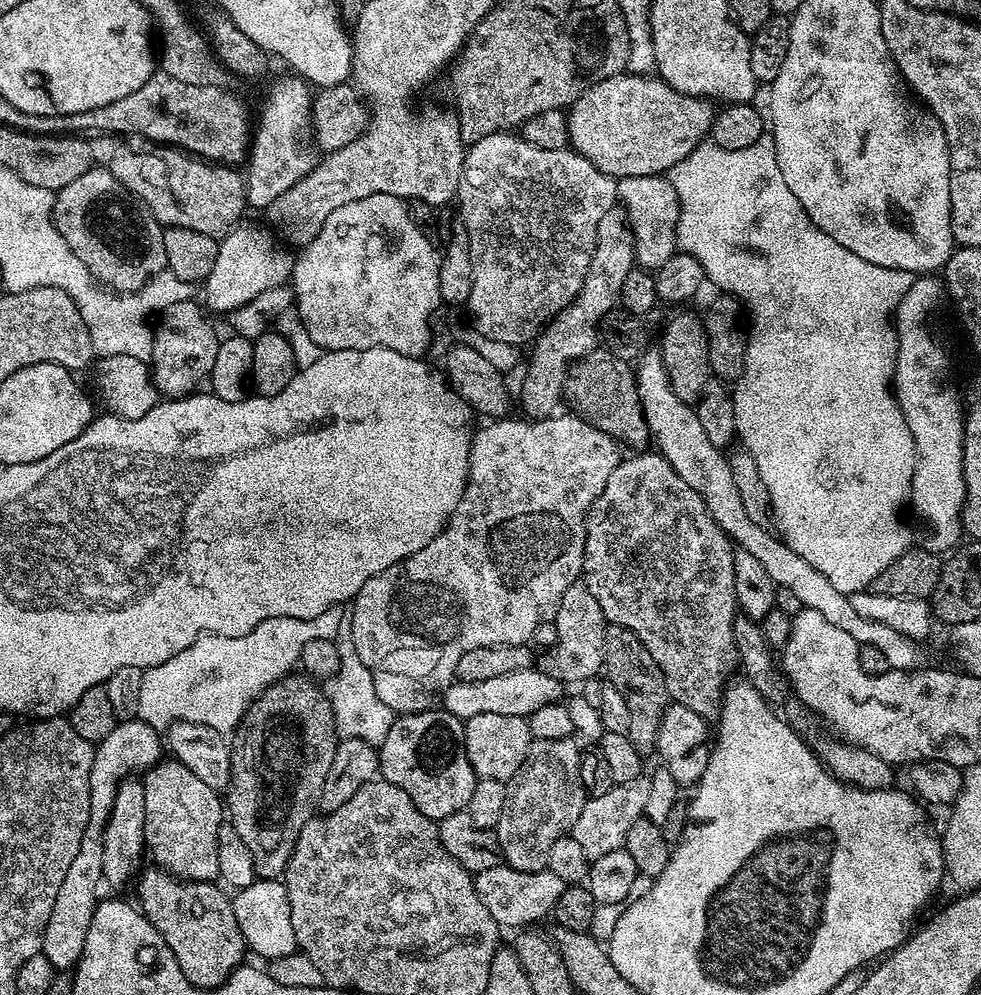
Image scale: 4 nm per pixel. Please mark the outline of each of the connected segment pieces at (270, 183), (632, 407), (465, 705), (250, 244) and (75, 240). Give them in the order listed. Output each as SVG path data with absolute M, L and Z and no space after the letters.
M280 74L275 77L276 81L268 88L268 97L260 108L260 117L255 117L254 131L250 136L250 147L246 161L246 175L244 176L244 194L249 205L252 204L260 210L266 210L274 198L286 194L294 182L306 178L310 170L318 163L317 153L310 143L310 125L312 123L312 102L314 92L301 77L295 74Z
M597 350L581 356L568 372L564 394L567 403L572 403L571 411L575 415L581 416L621 445L629 444L632 450L649 447L648 423L638 398L636 373L629 361L609 350Z
M533 666L526 670L514 670L514 674L501 674L499 678L486 678L486 682L456 680L444 689L442 707L463 721L474 718L474 714L514 714L527 718L534 710L557 703L561 699L560 688L561 681L550 678L539 667Z
M240 224L220 241L217 261L203 285L209 311L231 314L261 292L286 284L291 279L293 253L275 233L266 230Z
M94 166L82 174L82 178L74 178L70 186L62 186L56 193L56 201L52 207L52 222L58 234L70 246L70 250L90 270L96 283L119 294L122 292L137 292L143 288L152 277L165 271L166 246L164 245L164 228L153 218L152 213L131 196L114 178L107 167Z

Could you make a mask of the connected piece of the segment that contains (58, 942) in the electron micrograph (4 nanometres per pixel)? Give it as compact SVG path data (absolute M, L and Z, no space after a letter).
M137 718L121 719L102 738L94 748L94 762L90 766L90 818L86 830L82 834L82 846L78 854L74 854L74 862L66 870L66 878L62 878L62 887L54 897L54 910L50 914L50 922L46 922L46 930L42 938L41 953L57 970L75 969L80 961L82 946L86 946L86 930L90 930L92 911L96 909L98 895L96 887L101 887L104 871L102 870L102 844L104 827L112 809L118 786L129 779L130 773L143 774L162 760L162 736L157 729Z

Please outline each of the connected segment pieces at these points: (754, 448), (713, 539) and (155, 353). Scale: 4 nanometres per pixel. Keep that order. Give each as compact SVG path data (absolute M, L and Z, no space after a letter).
M765 134L762 138L758 138L758 142L754 142L754 146L746 146L746 150L722 150L722 146L705 142L699 144L690 154L686 154L686 158L682 158L682 162L678 162L672 167L672 171L667 173L666 178L674 186L674 190L678 194L678 202L680 203L680 220L676 223L676 247L681 252L698 258L698 262L702 266L707 283L713 284L714 287L720 288L721 293L731 294L737 300L743 302L752 311L752 320L750 316L750 335L748 338L748 348L744 351L744 373L734 381L734 387L731 389L731 397L733 402L734 418L736 419L736 435L739 443L748 449L748 453L754 458L754 462L758 462L758 471L761 472L766 486L770 490L770 498L772 499L772 519L774 528L777 533L792 547L794 554L802 554L802 558L806 558L806 562L810 562L810 566L814 566L814 570L818 570L821 574L826 574L826 579L834 585L838 590L849 594L854 592L865 591L874 582L874 578L878 574L882 574L882 570L886 570L886 566L890 566L890 562L894 562L906 550L904 544L904 524L900 521L900 507L905 507L906 501L910 496L910 485L914 478L914 466L916 465L916 443L910 434L910 430L906 426L906 418L902 414L899 402L896 401L894 391L894 377L896 374L896 329L894 327L894 313L898 302L902 298L902 294L906 294L906 290L910 290L914 279L913 273L906 270L898 270L897 268L887 268L886 266L874 266L874 262L866 262L866 258L858 258L858 254L854 254L850 250L846 250L846 246L838 246L838 242L834 242L834 238L830 238L830 234L826 234L822 230L818 230L818 226L814 226L814 222L806 214L806 210L802 210L802 202L798 202L798 198L794 198L794 194L790 190L790 186L786 186L786 181L782 178L782 170L778 170L778 154L774 150L774 142L771 135Z
M644 450L632 457L621 459L620 465L606 478L606 486L602 486L602 494L594 498L586 518L586 546L584 547L584 570L582 582L598 598L598 606L602 606L602 614L608 624L617 624L630 630L650 650L650 658L658 662L658 670L662 670L662 678L666 682L669 697L682 706L690 706L694 714L705 718L716 718L720 714L720 705L724 699L724 690L729 683L728 675L738 664L736 642L734 640L734 622L738 615L736 591L734 590L734 543L718 526L718 522L708 513L706 502L698 494L678 478L678 474L670 466L670 462L655 450Z
M195 299L174 302L155 325L150 371L161 397L179 398L195 393L199 389L196 387L209 379L214 366L221 341L216 338L211 322L204 317L205 309L196 303Z

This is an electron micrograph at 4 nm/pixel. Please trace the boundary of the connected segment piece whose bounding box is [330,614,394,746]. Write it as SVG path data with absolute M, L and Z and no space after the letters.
M345 614L341 626L335 636L338 646L338 674L331 681L330 699L332 701L332 713L336 723L337 733L344 738L362 738L362 742L370 742L373 746L379 746L390 734L394 714L382 698L374 690L374 678L370 678L370 670L358 658L358 650L354 646L354 634L352 633L352 617Z

